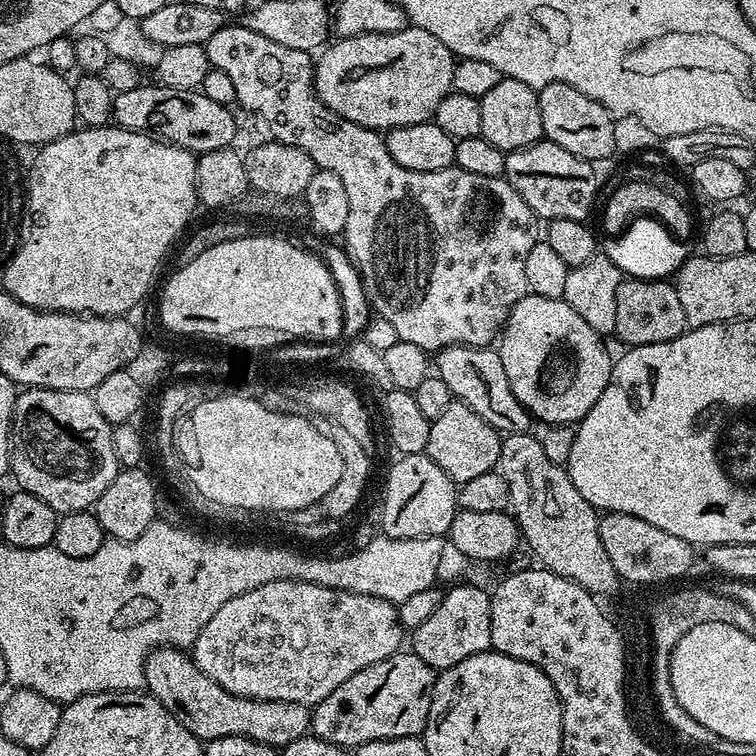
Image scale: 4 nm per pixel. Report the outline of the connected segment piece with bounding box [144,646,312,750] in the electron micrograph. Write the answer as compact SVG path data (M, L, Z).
M153 648L144 663L144 682L147 691L162 706L169 708L202 742L227 736L250 738L283 750L290 742L309 735L312 714L309 705L287 704L273 700L247 700L230 694L218 686L192 661L187 651L179 648Z

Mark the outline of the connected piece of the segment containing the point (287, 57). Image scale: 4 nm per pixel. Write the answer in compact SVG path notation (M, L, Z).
M243 26L220 28L207 42L208 63L213 68L222 70L222 74L230 77L230 83L234 85L236 104L244 107L248 112L257 112L264 119L268 132L277 144L294 146L306 154L316 164L317 169L333 172L342 178L342 186L346 186L346 198L350 202L350 214L346 214L346 226L342 233L342 244L347 249L349 258L360 272L361 281L364 283L365 294L371 304L371 311L377 316L386 318L386 322L394 325L398 330L398 338L406 342L414 342L414 346L422 346L422 350L429 354L435 354L442 348L449 348L455 344L466 344L469 348L482 348L491 345L499 337L504 323L512 308L524 296L529 295L526 286L526 254L530 254L530 246L538 243L538 236L532 229L534 217L530 206L522 202L518 190L508 184L507 179L499 176L483 176L482 174L470 174L470 170L462 170L458 167L443 168L433 172L419 172L418 170L406 170L390 158L390 150L385 137L375 128L363 128L338 114L334 114L326 105L316 97L316 73L314 60L311 55L302 50L290 50L290 46L278 46L278 42L270 42L270 38L262 38L254 30Z

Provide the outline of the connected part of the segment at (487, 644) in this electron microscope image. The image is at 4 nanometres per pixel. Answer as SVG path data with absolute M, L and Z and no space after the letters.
M460 584L449 592L445 591L438 602L438 610L434 610L434 614L430 614L430 618L426 618L426 622L422 622L422 626L411 633L411 651L422 658L422 662L437 670L452 668L474 654L489 651L492 648L491 601L492 597L487 591L483 592L472 584Z

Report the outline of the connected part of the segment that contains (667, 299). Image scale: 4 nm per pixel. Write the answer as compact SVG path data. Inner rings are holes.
M664 278L659 280L621 279L618 286L618 311L614 313L614 318L616 319L615 339L620 339L628 348L670 342L681 336L688 328L676 285Z

